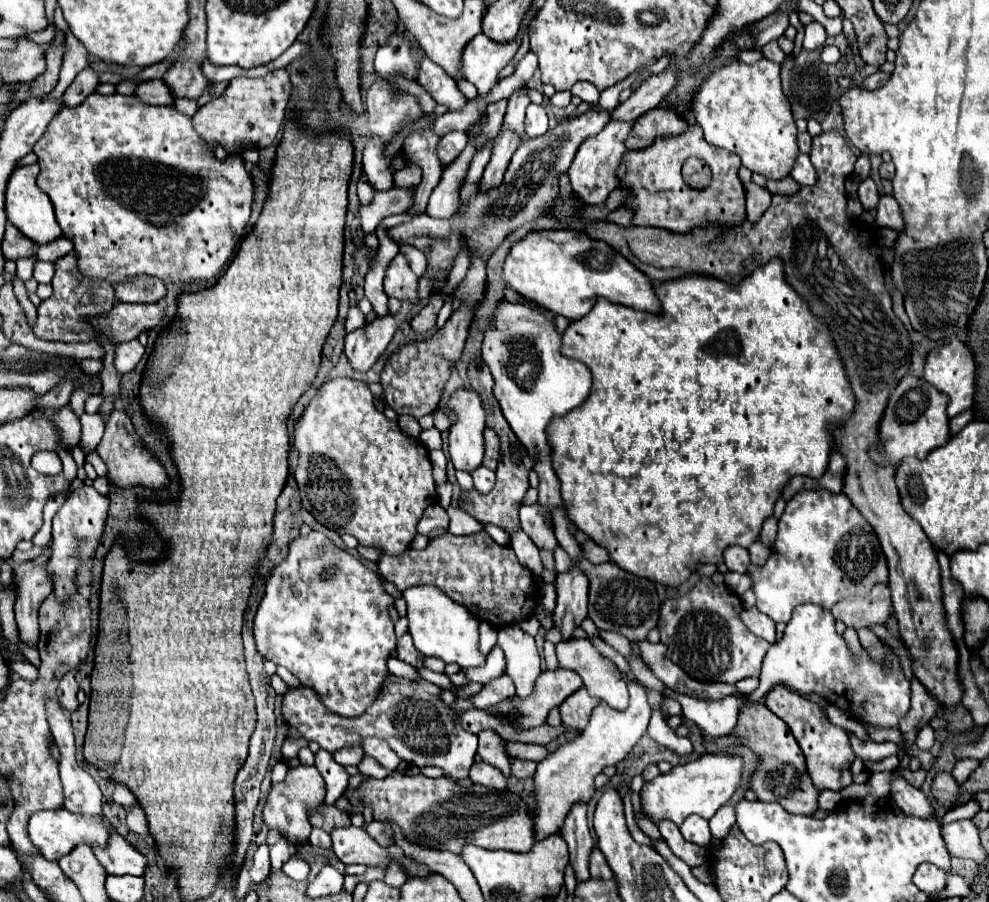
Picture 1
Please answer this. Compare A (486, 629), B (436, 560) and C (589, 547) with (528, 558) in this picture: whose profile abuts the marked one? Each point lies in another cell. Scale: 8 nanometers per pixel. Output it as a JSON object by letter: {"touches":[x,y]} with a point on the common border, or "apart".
{"A":"apart","B":{"touches":[521,562]},"C":"apart"}

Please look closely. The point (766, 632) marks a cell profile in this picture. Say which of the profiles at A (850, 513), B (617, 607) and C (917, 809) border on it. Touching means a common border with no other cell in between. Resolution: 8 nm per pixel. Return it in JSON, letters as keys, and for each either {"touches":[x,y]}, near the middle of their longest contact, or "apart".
{"A":{"touches":[765,614]},"B":"apart","C":"apart"}

